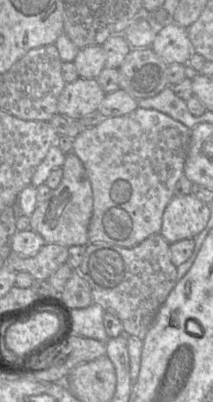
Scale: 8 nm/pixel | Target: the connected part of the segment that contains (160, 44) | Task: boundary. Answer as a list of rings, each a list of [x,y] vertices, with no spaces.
[[[176,22],[164,26],[156,34],[151,48],[168,64],[187,64],[193,54],[187,29]]]

